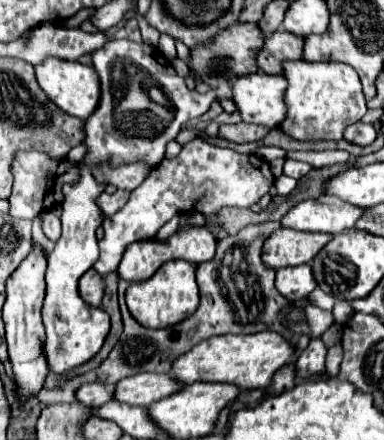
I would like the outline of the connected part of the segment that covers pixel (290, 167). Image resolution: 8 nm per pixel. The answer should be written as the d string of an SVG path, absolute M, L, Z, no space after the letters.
M286 159L286 163L284 163L284 175L294 177L294 179L302 179L312 169L314 169L312 165L302 163L302 161L294 161L294 159Z

